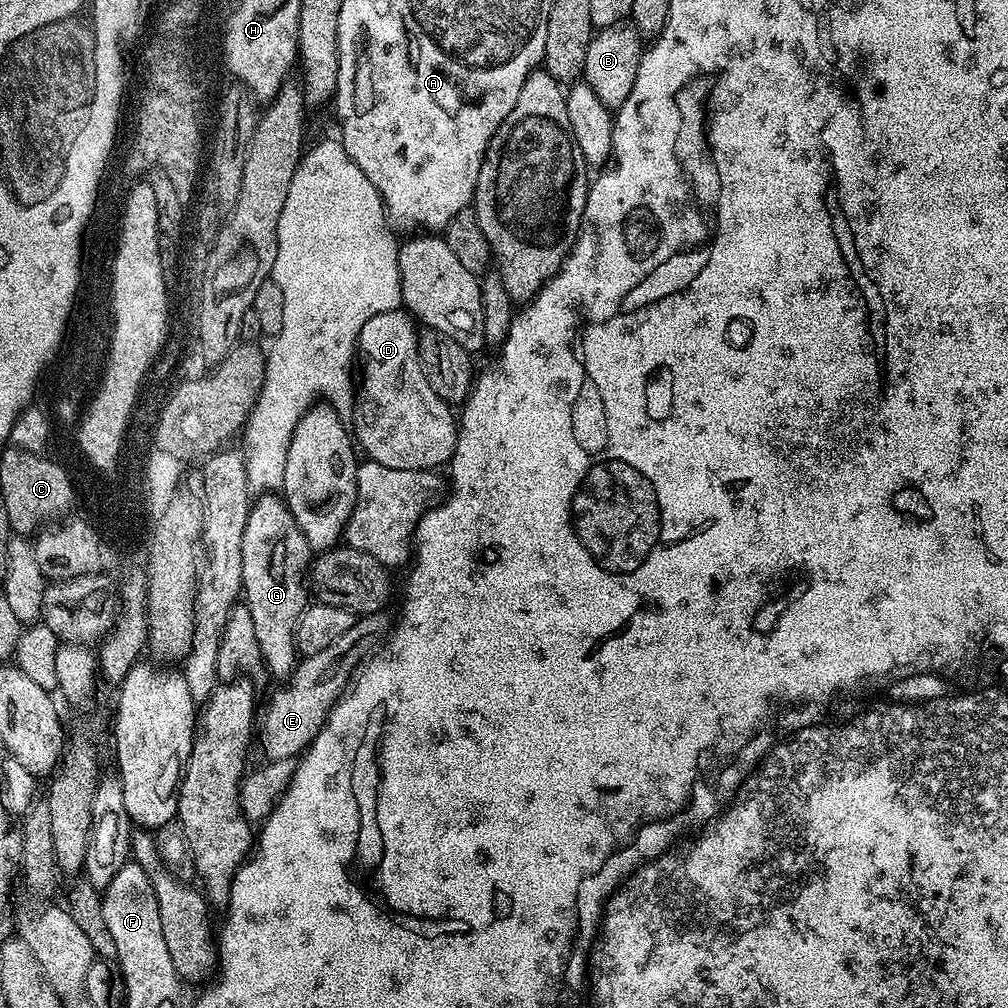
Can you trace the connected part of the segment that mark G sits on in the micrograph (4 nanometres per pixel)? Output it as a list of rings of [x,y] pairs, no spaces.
[[[260,494],[251,501],[245,529],[242,530],[241,552],[242,600],[250,610],[250,619],[254,621],[254,638],[258,638],[260,659],[267,671],[269,668],[274,675],[287,678],[292,675],[298,663],[296,624],[310,600],[310,592],[306,587],[306,573],[310,567],[310,549],[306,534],[302,534],[298,522],[294,522],[294,514],[290,514],[288,505],[279,495]]]

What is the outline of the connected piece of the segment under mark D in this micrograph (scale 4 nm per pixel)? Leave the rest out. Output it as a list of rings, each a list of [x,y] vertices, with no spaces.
[[[404,310],[374,314],[360,331],[358,356],[361,361],[364,359],[364,381],[358,384],[358,399],[350,413],[350,428],[359,451],[367,459],[394,470],[439,469],[439,464],[447,465],[451,461],[456,449],[457,417],[448,403],[430,390],[430,382],[420,374],[420,362],[416,358],[417,335],[413,317]]]

